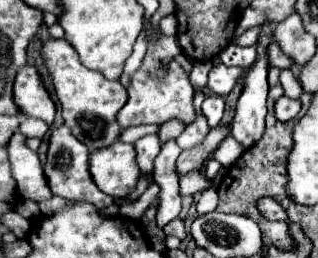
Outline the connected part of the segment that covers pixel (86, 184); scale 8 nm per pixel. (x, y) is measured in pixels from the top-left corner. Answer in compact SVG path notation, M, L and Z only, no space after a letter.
M62 123L60 127L56 127L48 139L48 153L46 153L46 165L44 165L44 175L48 179L50 189L66 199L76 199L76 201L86 201L92 203L98 209L104 209L108 205L114 203L114 199L106 193L102 193L96 185L94 179L88 171L88 147L84 143L80 143L78 139L74 139L70 127L66 127L66 123Z

